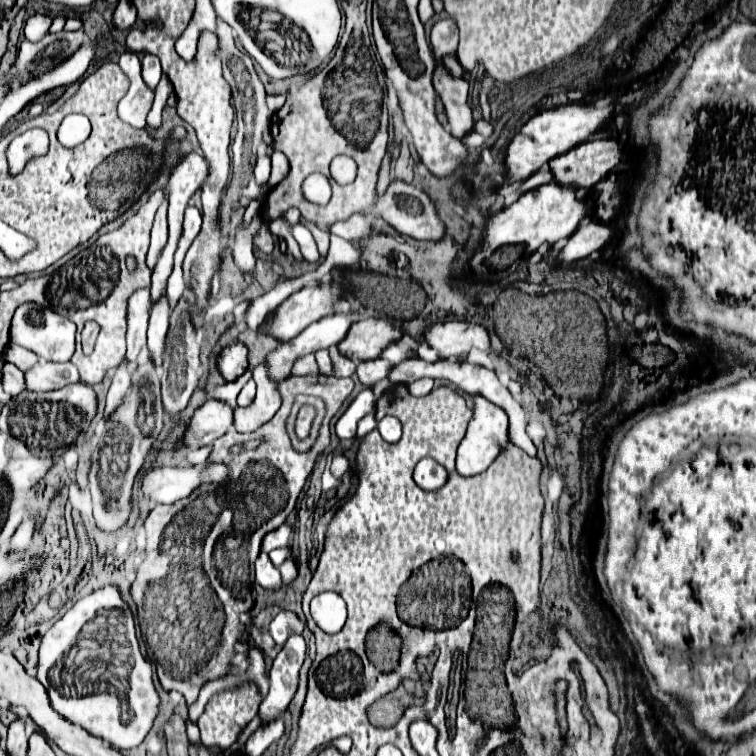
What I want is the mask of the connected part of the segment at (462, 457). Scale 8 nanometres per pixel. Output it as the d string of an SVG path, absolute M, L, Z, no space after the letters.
M475 396L473 404L475 404L473 420L469 422L467 434L457 450L457 472L463 476L473 476L473 474L479 474L485 468L489 468L489 464L497 458L501 448L509 442L509 438L507 438L507 428L509 428L507 414L499 406L491 404L489 400L481 398L481 396Z

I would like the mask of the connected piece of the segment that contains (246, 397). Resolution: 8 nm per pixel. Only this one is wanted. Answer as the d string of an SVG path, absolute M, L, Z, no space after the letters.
M249 380L237 398L237 406L249 406L253 398L255 398L255 380Z

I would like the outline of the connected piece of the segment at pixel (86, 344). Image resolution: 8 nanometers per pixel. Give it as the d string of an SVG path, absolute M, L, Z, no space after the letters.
M87 322L85 328L83 328L83 352L85 352L85 354L93 352L97 334L99 334L99 326L97 326L95 322Z

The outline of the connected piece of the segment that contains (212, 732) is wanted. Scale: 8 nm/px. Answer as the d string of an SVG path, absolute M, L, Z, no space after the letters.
M247 682L247 684L239 686L239 688L215 694L207 702L205 712L197 720L197 726L201 730L201 742L205 746L221 746L221 750L227 750L239 738L243 728L257 715L261 701L259 688L255 684L251 684L251 682Z

